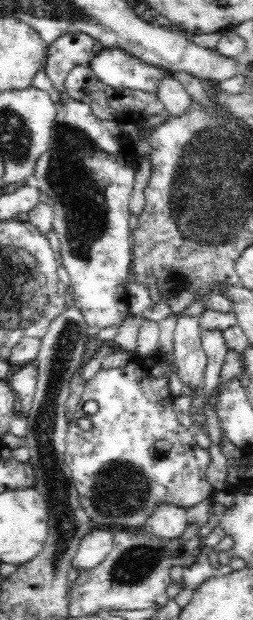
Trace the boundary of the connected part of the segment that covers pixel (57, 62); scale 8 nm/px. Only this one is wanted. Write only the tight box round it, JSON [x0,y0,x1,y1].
[44,32,94,92]

